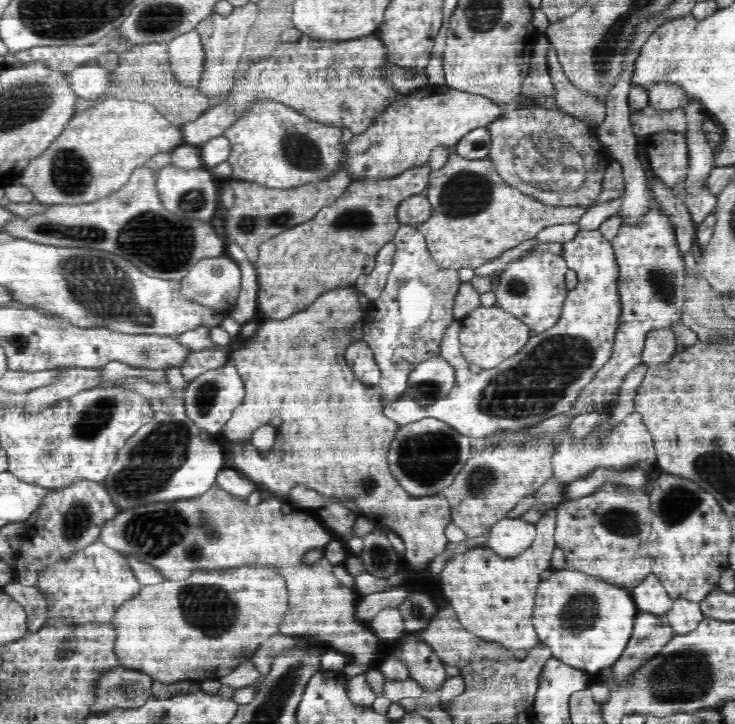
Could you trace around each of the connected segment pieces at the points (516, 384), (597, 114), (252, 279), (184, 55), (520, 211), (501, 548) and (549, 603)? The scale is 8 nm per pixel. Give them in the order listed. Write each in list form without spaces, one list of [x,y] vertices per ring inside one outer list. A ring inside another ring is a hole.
[[[581,230],[578,235],[562,245],[562,257],[568,268],[576,272],[578,283],[576,287],[567,292],[566,300],[562,306],[562,314],[552,328],[538,333],[528,339],[526,346],[518,354],[510,356],[498,366],[482,369],[480,373],[472,373],[468,369],[469,362],[461,354],[459,332],[461,323],[454,321],[444,332],[440,345],[441,357],[454,365],[456,369],[456,384],[446,398],[435,403],[422,406],[412,398],[403,396],[398,400],[384,406],[383,413],[398,422],[400,427],[423,418],[436,418],[454,427],[460,434],[474,438],[489,438],[498,431],[521,431],[524,428],[536,427],[552,416],[564,415],[572,410],[572,406],[580,398],[585,387],[594,381],[594,376],[610,360],[613,351],[615,334],[619,325],[619,314],[622,304],[619,298],[618,277],[619,266],[611,242],[599,230]]]
[[[550,44],[546,58],[551,84],[556,90],[555,100],[560,110],[574,118],[580,118],[584,124],[588,119],[600,126],[606,116],[605,101],[596,95],[588,95],[586,91],[580,91],[580,88],[568,79],[561,61],[558,60],[557,49],[554,45]]]
[[[249,259],[238,263],[242,280],[240,283],[239,298],[235,305],[235,310],[229,315],[240,325],[254,319],[256,313],[260,311],[258,303],[258,279],[255,265]]]
[[[196,29],[182,33],[166,45],[170,68],[176,79],[182,85],[198,87],[205,61],[200,33]]]
[[[454,151],[443,168],[431,172],[424,194],[430,202],[431,215],[417,226],[418,231],[424,234],[434,262],[455,270],[480,268],[502,252],[535,238],[548,226],[578,223],[587,210],[584,205],[546,205],[504,183],[489,158],[470,160]]]
[[[506,517],[490,528],[484,544],[500,556],[510,558],[524,552],[533,543],[536,535],[534,524],[520,517]]]
[[[564,567],[560,570],[554,570],[554,574],[548,580],[542,578],[539,582],[535,592],[531,622],[539,636],[539,643],[552,650],[554,659],[597,677],[602,674],[600,670],[612,668],[621,659],[626,646],[629,644],[635,618],[639,612],[630,588],[615,585],[599,576]]]

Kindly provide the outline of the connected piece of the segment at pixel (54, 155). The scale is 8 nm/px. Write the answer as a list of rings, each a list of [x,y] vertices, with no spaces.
[[[112,96],[77,113],[57,140],[21,170],[16,182],[26,186],[34,196],[34,202],[42,205],[94,203],[126,185],[134,169],[146,167],[147,161],[154,154],[171,152],[183,144],[179,129],[151,103],[139,103]]]

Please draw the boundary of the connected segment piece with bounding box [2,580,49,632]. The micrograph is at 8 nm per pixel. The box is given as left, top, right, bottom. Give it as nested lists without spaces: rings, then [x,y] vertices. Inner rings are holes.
[[[16,581],[2,586],[6,594],[17,600],[27,614],[27,632],[36,632],[46,624],[49,600],[35,586],[26,586]]]

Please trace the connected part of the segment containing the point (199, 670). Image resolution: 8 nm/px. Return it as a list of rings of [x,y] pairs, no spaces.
[[[252,563],[218,571],[193,571],[182,580],[165,578],[160,584],[143,586],[140,592],[122,603],[114,613],[114,653],[120,667],[148,674],[154,681],[170,684],[178,681],[219,680],[240,664],[250,662],[256,650],[278,633],[289,600],[286,582],[276,565]]]

